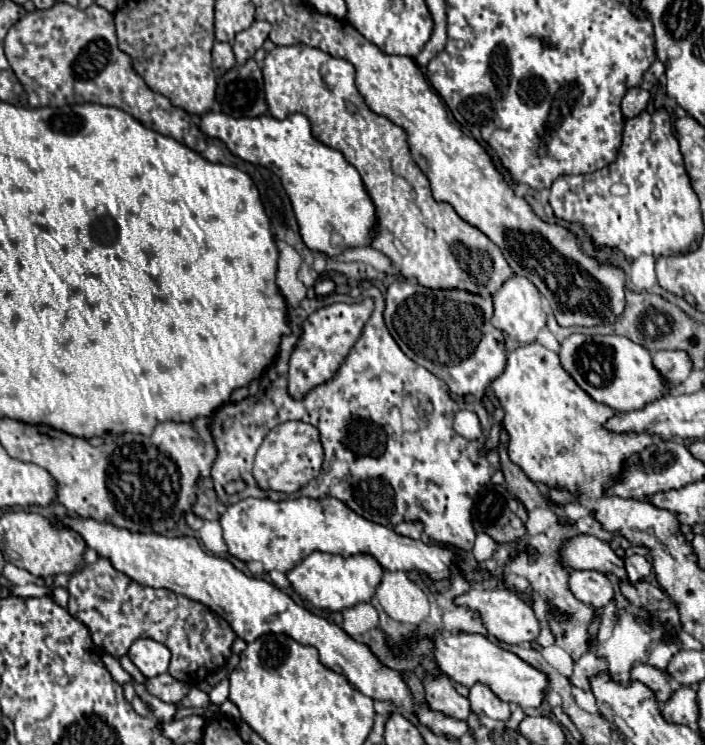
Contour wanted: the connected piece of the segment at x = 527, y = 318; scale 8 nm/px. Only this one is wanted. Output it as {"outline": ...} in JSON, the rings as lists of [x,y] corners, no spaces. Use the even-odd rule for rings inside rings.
{"outline":[[[511,276],[493,296],[495,312],[493,326],[503,330],[507,336],[517,338],[521,344],[529,344],[537,338],[539,330],[545,328],[545,312],[541,308],[541,294],[535,284],[523,276]]]}

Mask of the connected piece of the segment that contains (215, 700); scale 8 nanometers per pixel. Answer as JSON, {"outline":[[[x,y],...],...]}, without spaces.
{"outline":[[[228,668],[227,676],[221,682],[219,682],[216,686],[214,686],[209,695],[209,701],[211,704],[221,705],[228,699],[229,696],[229,674],[231,674],[231,670]]]}

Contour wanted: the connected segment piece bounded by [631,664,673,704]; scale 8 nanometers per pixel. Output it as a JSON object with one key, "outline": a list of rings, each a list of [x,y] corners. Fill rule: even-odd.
{"outline":[[[637,664],[637,666],[631,670],[631,678],[643,682],[645,686],[651,686],[651,690],[655,690],[655,696],[659,698],[661,704],[665,704],[665,702],[671,698],[671,694],[673,694],[667,672],[655,668],[655,666]]]}

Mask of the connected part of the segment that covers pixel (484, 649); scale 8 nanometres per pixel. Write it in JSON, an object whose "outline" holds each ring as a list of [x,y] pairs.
{"outline":[[[441,630],[435,638],[433,654],[439,662],[439,668],[443,674],[447,674],[451,680],[471,688],[475,682],[487,684],[503,702],[515,702],[525,710],[539,708],[547,694],[549,676],[535,666],[523,662],[517,654],[503,650],[501,646],[493,644],[483,634],[449,634]]]}

